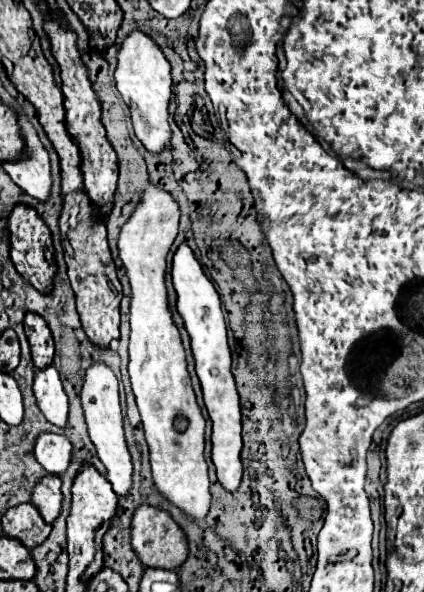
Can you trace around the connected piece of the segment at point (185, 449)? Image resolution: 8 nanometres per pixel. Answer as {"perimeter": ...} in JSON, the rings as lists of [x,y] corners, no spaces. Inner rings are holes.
{"perimeter":[[[148,181],[148,187],[140,193],[140,201],[134,207],[128,223],[124,223],[120,237],[118,237],[118,249],[120,259],[124,261],[130,285],[132,285],[132,299],[130,299],[130,365],[128,373],[132,379],[132,391],[136,395],[136,403],[142,415],[144,435],[150,447],[150,465],[152,465],[152,477],[158,487],[158,491],[178,509],[182,509],[190,519],[204,519],[210,509],[210,491],[208,491],[208,465],[204,459],[204,417],[200,413],[200,407],[196,403],[196,395],[192,389],[190,373],[186,369],[186,353],[182,347],[180,331],[174,325],[170,307],[168,307],[168,291],[166,291],[166,271],[168,263],[166,257],[170,253],[170,247],[178,235],[178,221],[180,221],[180,207],[174,201],[174,197],[164,191],[162,187],[156,187],[152,181]],[[184,415],[188,419],[188,425],[184,431],[176,431],[176,417]]]}

